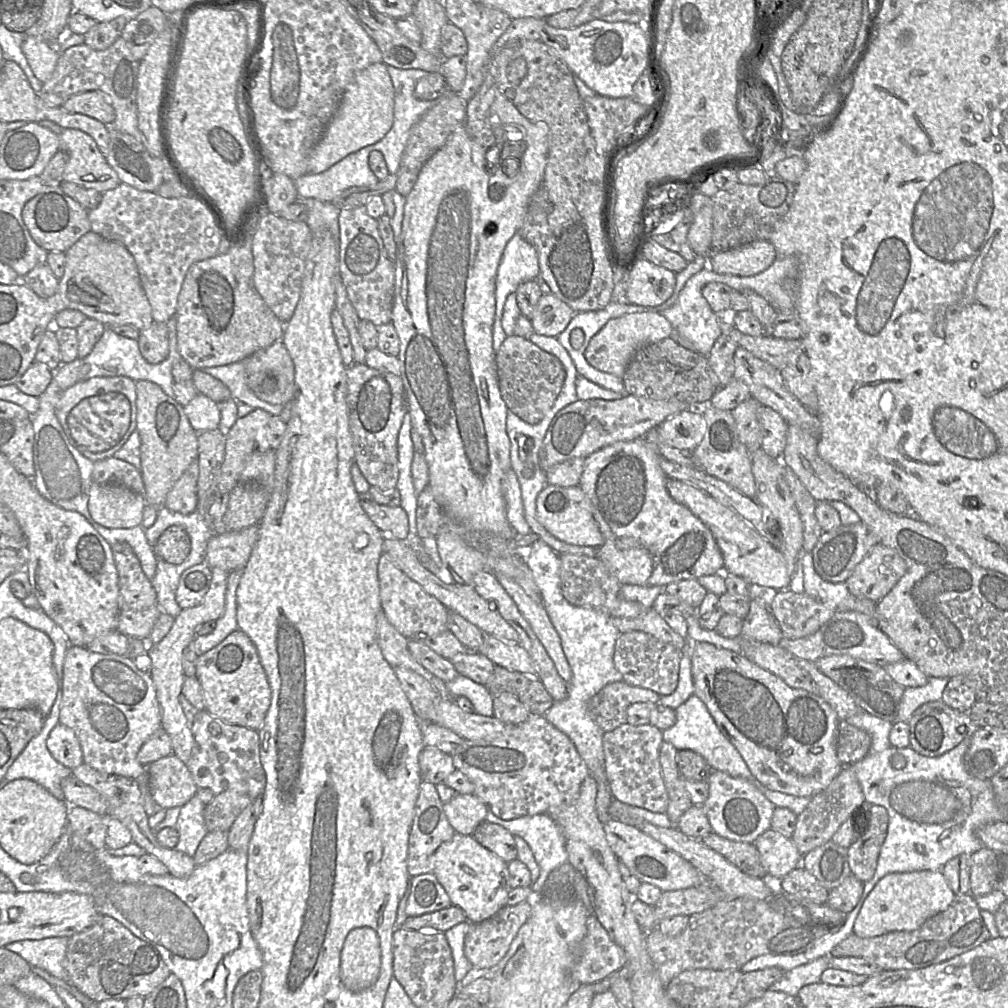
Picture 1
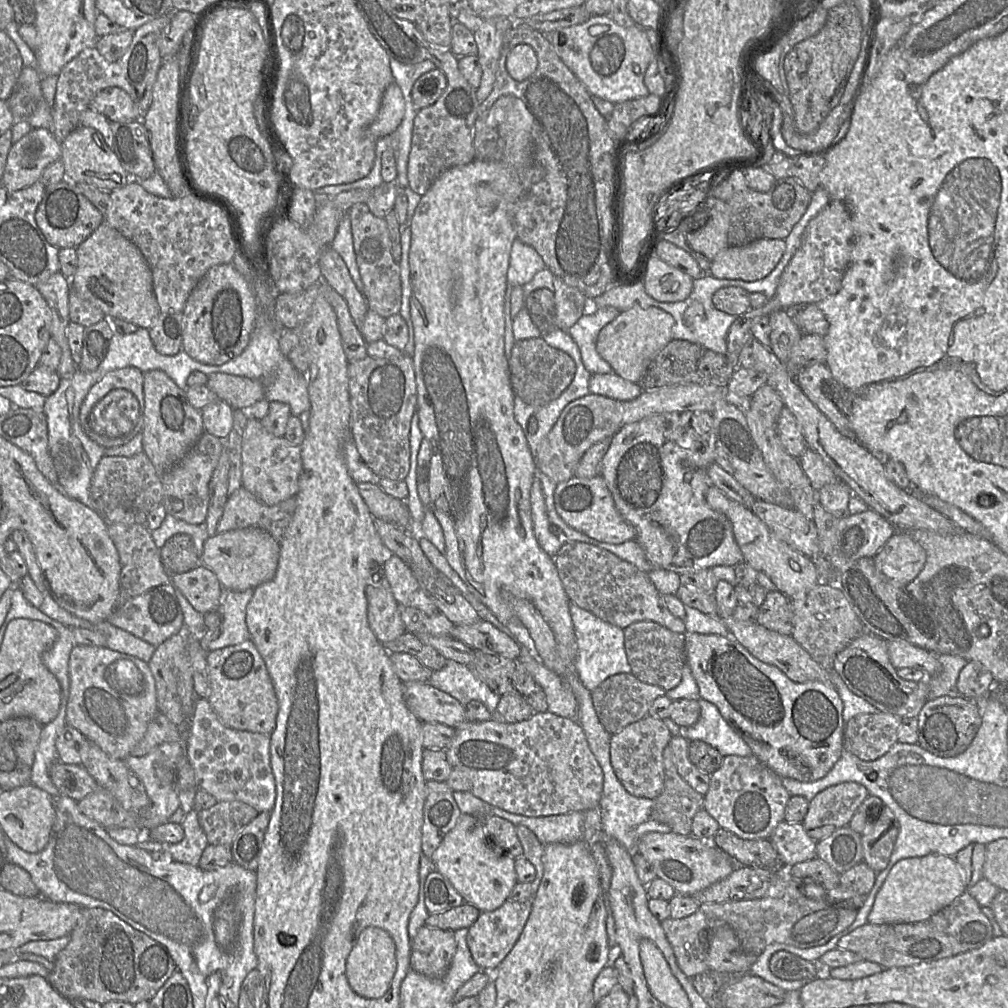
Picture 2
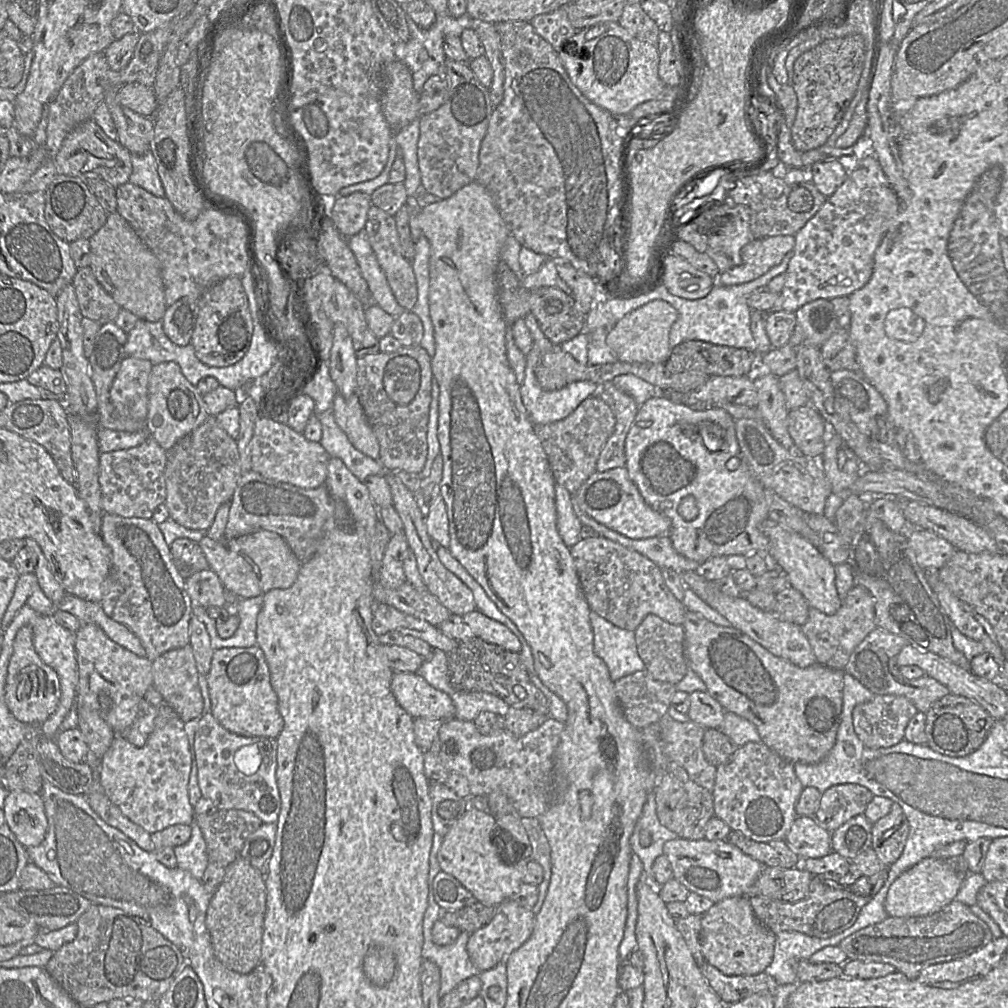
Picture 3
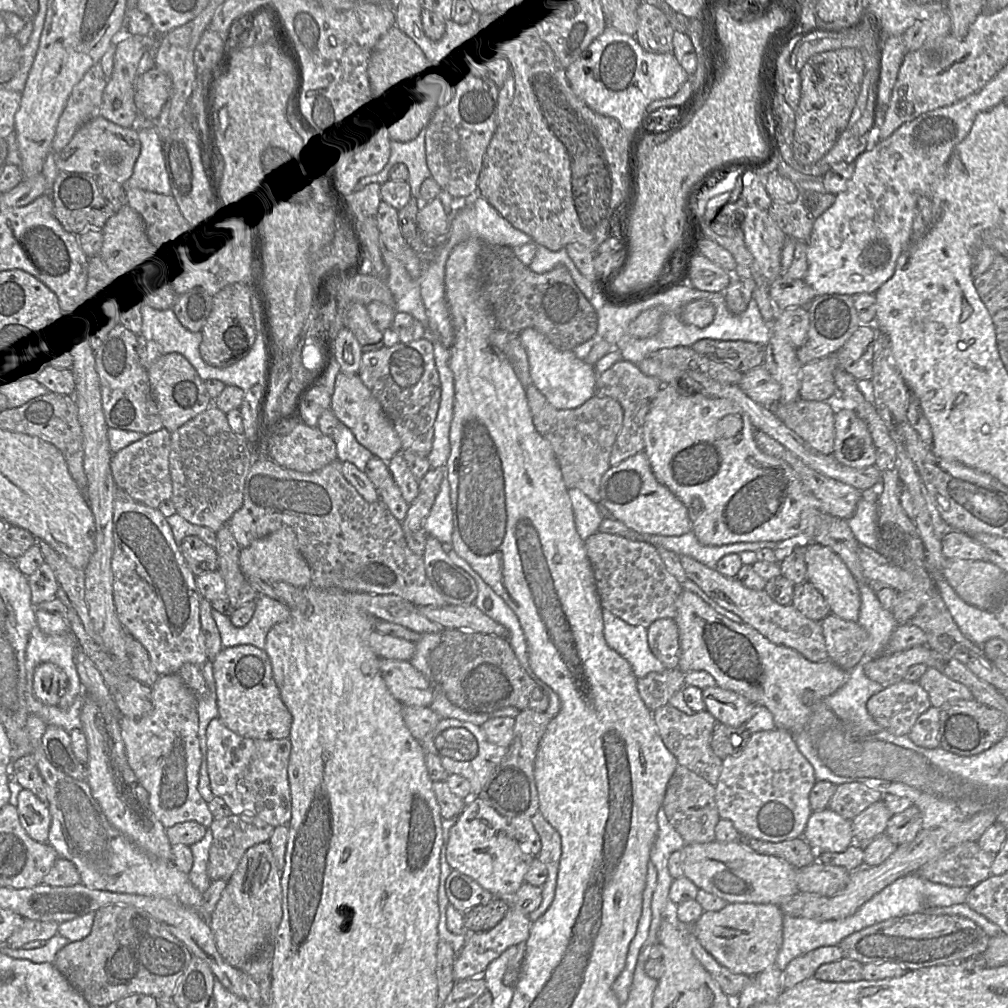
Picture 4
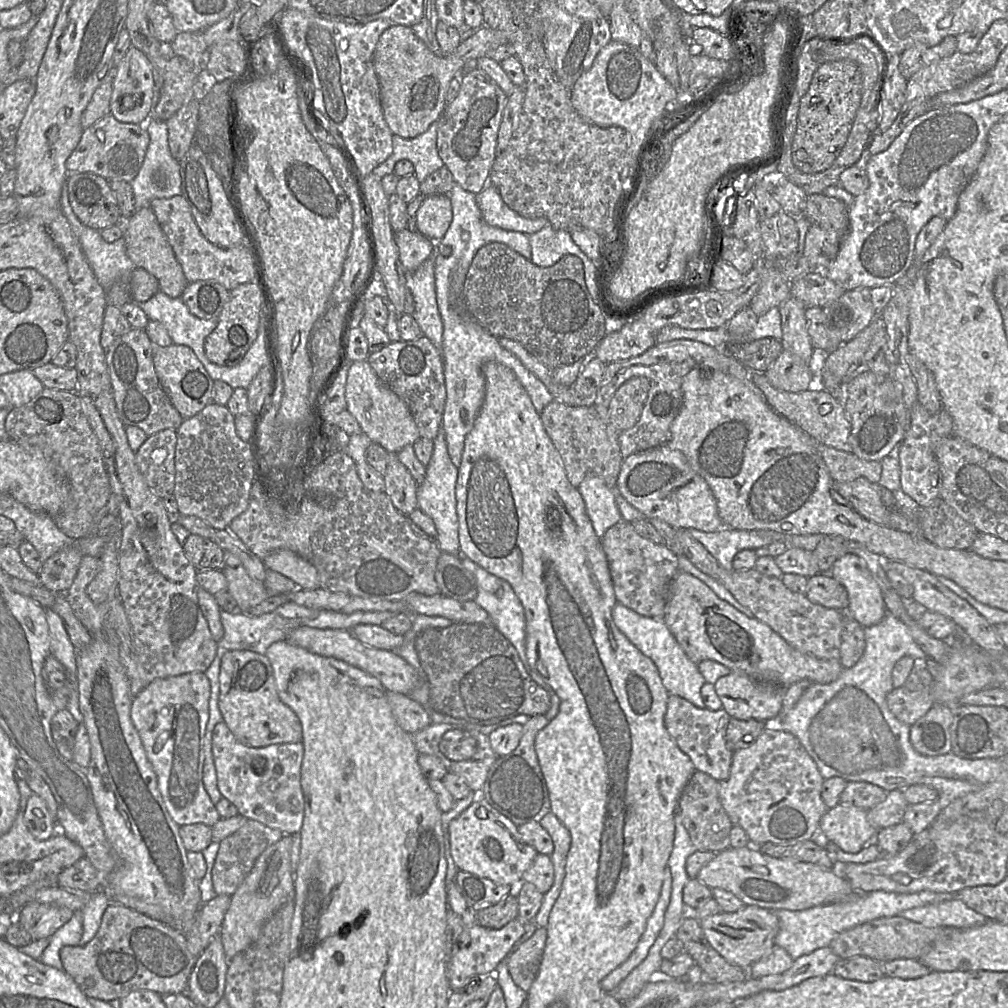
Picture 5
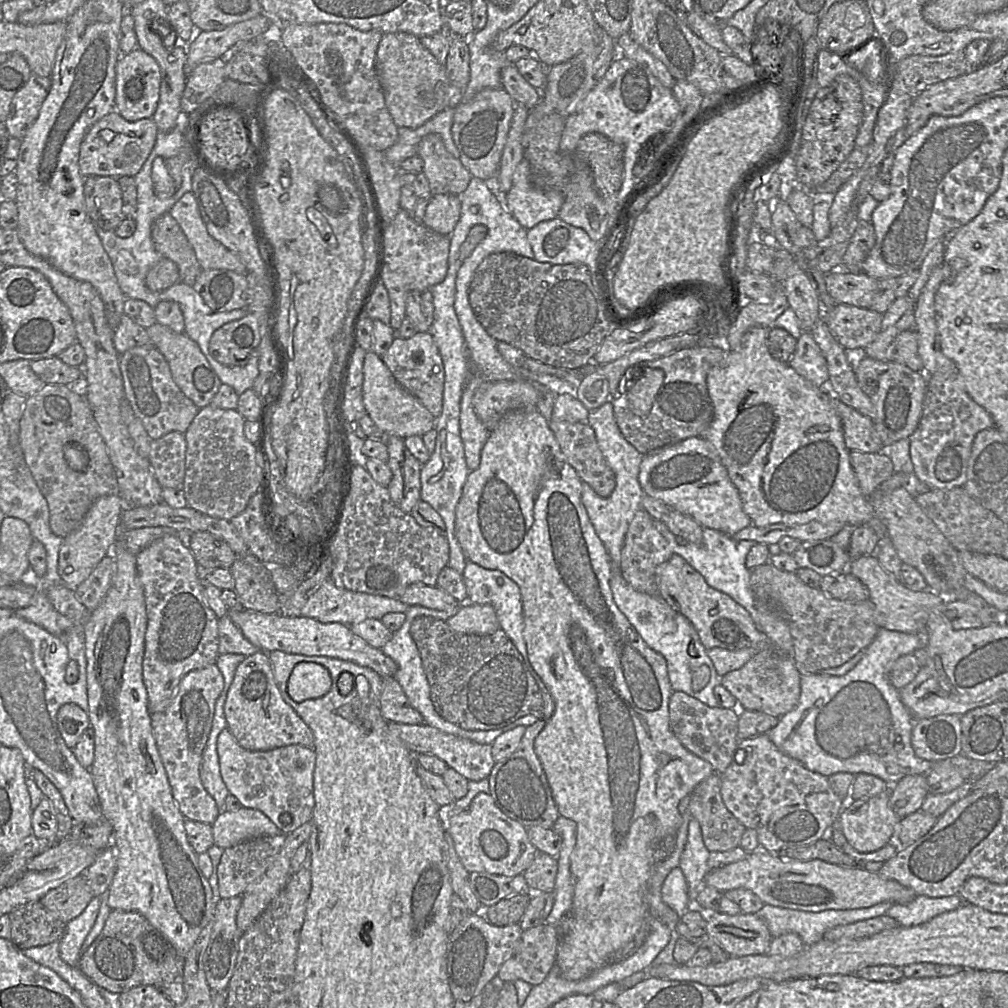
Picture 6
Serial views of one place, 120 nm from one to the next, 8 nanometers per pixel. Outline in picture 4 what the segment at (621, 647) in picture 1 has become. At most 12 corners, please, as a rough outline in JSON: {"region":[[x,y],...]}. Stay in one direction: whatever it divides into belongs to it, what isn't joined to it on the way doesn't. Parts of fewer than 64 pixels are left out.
{"region":[[672,618],[647,627],[653,655],[666,669],[679,665],[679,631]]}

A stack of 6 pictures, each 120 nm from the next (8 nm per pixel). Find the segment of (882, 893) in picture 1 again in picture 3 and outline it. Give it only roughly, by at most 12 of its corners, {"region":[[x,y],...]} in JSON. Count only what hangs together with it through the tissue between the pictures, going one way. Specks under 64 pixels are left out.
{"region":[[927,857],[890,886],[891,917],[933,914],[964,878],[953,861]]}

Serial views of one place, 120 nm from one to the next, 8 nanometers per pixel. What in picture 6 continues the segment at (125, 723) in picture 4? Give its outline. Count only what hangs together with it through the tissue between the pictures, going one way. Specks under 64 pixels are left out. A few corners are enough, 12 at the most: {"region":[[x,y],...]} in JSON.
{"region":[[216,664],[187,673],[150,713],[172,795],[186,820],[212,825],[200,779],[215,703]]}

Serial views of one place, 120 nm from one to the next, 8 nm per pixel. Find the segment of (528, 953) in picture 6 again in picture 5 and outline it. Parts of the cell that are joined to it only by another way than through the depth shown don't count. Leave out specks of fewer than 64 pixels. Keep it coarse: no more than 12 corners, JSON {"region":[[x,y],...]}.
{"region":[[546,927],[508,956],[509,974],[524,991],[539,972]]}

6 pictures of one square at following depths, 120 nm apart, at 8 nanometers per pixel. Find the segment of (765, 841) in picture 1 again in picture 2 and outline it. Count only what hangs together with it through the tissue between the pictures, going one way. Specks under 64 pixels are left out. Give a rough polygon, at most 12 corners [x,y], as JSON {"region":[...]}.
{"region":[[779,823],[769,836],[786,867],[816,857],[802,823]]}

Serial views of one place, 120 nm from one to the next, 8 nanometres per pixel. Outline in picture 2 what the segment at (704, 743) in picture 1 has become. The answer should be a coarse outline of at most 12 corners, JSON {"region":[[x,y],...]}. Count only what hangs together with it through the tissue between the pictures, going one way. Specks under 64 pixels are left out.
{"region":[[702,698],[698,721],[681,727],[724,757],[751,755],[718,708]]}

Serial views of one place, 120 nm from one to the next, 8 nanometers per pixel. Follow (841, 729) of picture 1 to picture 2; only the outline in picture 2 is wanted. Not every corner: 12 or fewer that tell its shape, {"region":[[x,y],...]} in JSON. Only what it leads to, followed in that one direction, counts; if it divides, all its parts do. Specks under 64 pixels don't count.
{"region":[[858,714],[844,727],[843,749],[876,760],[897,742],[901,717]]}

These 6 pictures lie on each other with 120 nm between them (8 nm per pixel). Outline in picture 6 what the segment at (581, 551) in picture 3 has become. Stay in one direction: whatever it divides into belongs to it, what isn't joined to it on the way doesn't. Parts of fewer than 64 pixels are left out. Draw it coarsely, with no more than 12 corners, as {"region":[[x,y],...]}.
{"region":[[640,509],[621,552],[636,591],[658,593],[657,568],[673,551]]}

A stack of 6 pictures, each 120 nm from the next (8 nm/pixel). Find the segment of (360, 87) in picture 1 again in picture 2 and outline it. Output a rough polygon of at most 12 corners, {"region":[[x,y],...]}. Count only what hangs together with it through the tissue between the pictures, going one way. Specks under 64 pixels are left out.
{"region":[[392,82],[368,134],[393,133],[405,113],[399,86]]}

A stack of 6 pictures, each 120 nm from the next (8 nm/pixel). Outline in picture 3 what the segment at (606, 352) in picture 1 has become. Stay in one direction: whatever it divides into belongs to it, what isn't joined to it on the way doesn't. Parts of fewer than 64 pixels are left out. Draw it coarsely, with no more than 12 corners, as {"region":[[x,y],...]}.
{"region":[[654,300],[607,333],[618,361],[660,363],[670,355],[675,308]]}

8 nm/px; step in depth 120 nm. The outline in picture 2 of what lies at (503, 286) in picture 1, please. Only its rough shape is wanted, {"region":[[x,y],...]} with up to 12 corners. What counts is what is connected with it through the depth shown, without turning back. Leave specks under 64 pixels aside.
{"region":[[516,238],[507,270],[504,314],[511,291],[545,269],[536,250]]}

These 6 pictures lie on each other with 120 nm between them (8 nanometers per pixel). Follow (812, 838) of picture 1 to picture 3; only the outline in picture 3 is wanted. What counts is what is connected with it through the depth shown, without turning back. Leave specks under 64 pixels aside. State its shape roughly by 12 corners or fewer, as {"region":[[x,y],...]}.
{"region":[[858,784],[822,793],[813,818],[833,832],[874,795]]}

